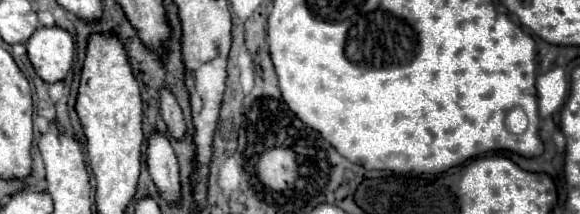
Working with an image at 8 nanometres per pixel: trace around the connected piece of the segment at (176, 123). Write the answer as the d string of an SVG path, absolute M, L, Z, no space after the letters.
M162 89L160 97L162 97L162 117L168 125L168 131L176 141L182 141L184 135L186 135L186 125L184 125L182 111L180 111L174 95L168 89Z

